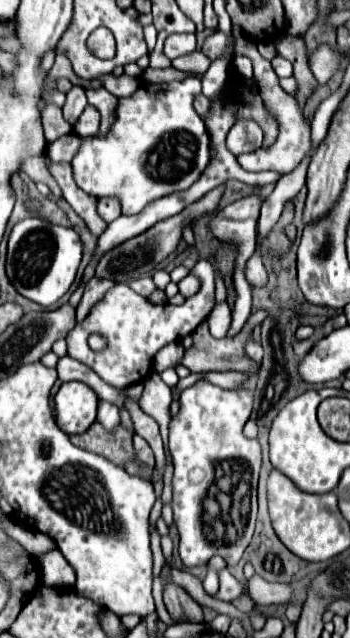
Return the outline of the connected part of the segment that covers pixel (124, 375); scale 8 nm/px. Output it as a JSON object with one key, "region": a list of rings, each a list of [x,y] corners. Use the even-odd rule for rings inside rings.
{"region":[[[200,260],[194,268],[192,274],[200,278],[200,290],[186,298],[182,306],[170,306],[170,304],[150,304],[147,298],[136,294],[132,288],[126,284],[116,284],[106,296],[92,308],[90,316],[86,322],[76,324],[74,330],[68,332],[66,342],[68,342],[68,356],[88,364],[98,372],[102,380],[108,384],[116,384],[118,388],[126,384],[136,384],[144,382],[148,372],[152,370],[152,358],[154,354],[170,344],[178,342],[184,336],[192,334],[212,312],[215,304],[215,272],[212,270],[212,264],[206,264],[206,260]],[[92,332],[100,332],[102,336],[108,338],[108,348],[104,352],[94,352],[88,346],[88,336]]]}

